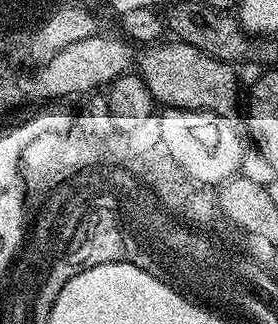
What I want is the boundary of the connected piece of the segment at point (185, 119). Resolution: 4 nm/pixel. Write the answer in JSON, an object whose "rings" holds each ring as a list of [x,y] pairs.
{"rings":[[[165,108],[162,113],[161,117],[156,117],[156,135],[191,181],[220,186],[242,171],[245,148],[229,116],[219,116],[215,112],[189,112],[186,108]]]}

